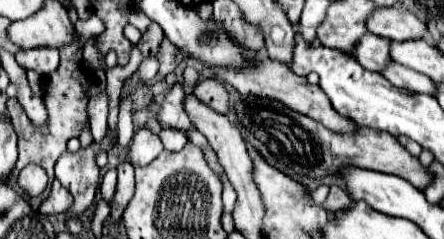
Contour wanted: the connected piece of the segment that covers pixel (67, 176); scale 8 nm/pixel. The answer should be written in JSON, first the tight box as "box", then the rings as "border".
{"box":[55,129,117,215],"border":[[[107,129],[107,135],[99,143],[93,141],[89,147],[79,149],[77,153],[65,151],[57,159],[55,177],[75,197],[75,203],[71,207],[75,215],[81,215],[93,203],[97,183],[99,183],[99,167],[95,163],[95,155],[99,151],[111,151],[115,143],[117,143],[115,133]]]}

